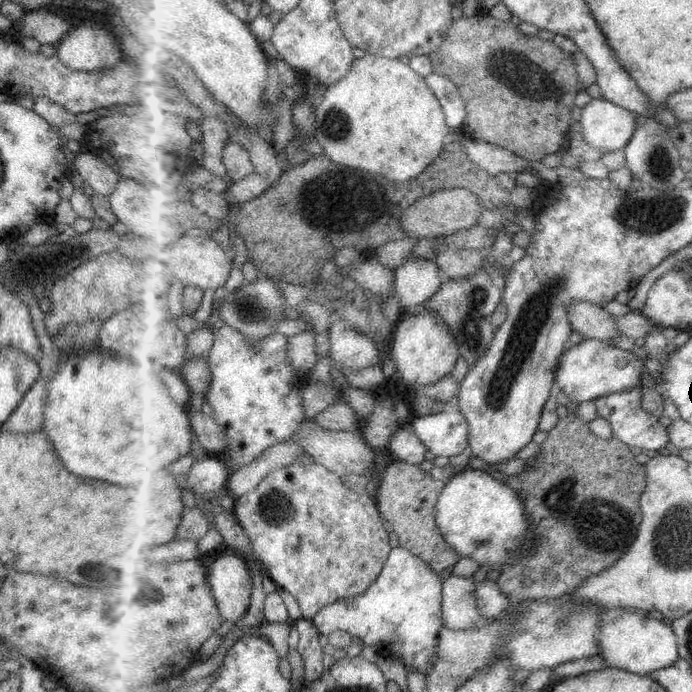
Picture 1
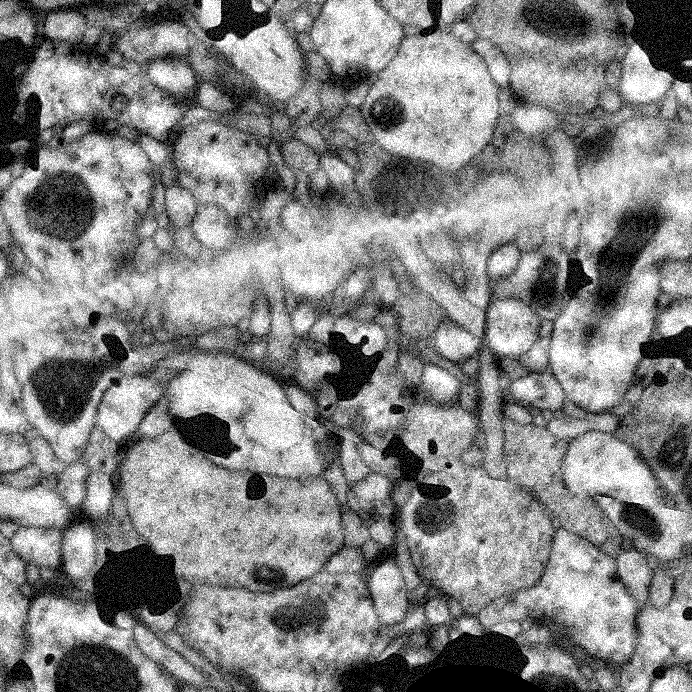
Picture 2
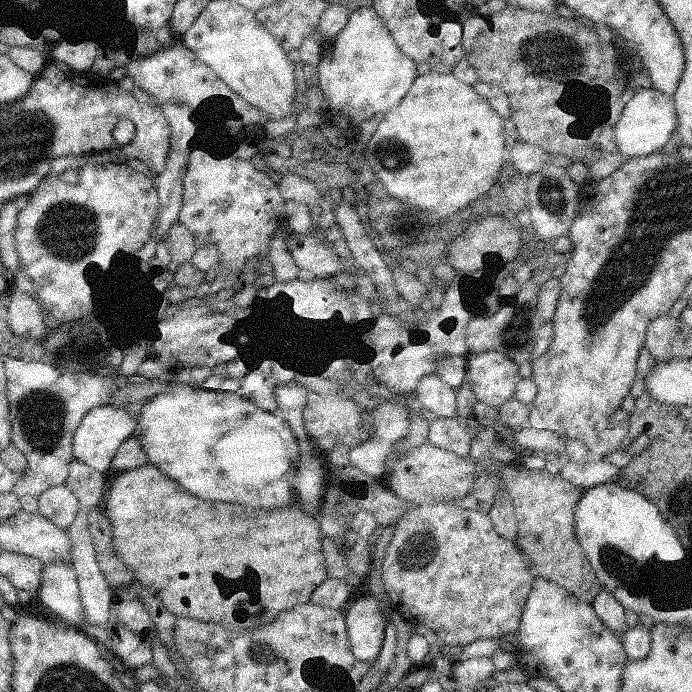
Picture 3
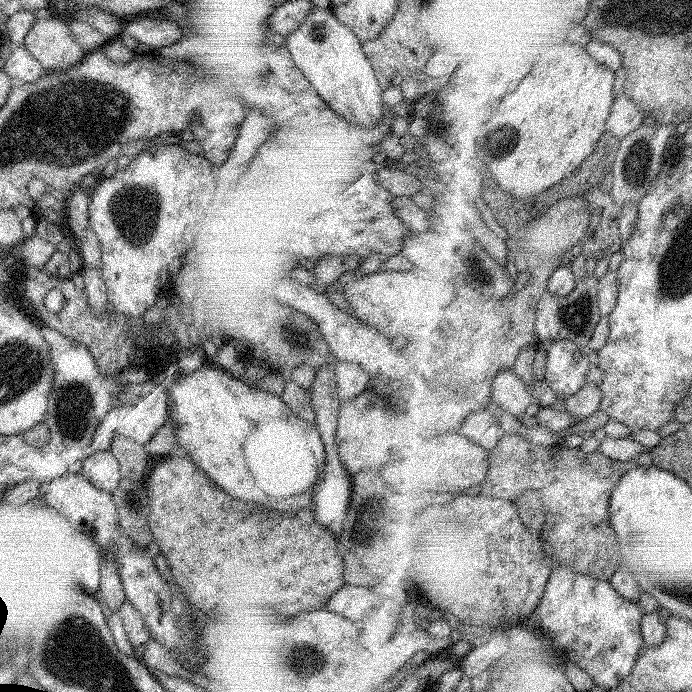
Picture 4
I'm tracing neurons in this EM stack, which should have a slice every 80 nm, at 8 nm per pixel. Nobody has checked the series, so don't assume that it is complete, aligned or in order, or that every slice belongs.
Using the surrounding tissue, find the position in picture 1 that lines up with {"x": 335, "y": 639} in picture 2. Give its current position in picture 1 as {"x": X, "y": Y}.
{"x": 163, "y": 623}

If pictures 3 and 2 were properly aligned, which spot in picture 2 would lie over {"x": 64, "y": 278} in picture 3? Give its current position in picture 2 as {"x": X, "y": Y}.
{"x": 63, "y": 253}

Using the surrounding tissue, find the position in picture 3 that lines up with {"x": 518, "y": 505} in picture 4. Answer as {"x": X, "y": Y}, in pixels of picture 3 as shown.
{"x": 492, "y": 521}

